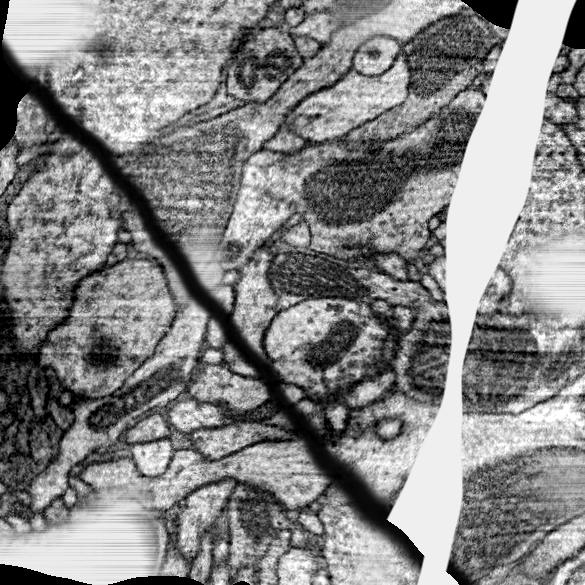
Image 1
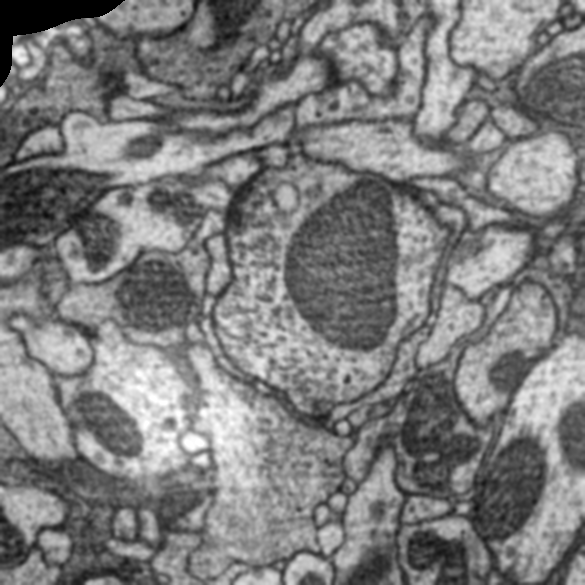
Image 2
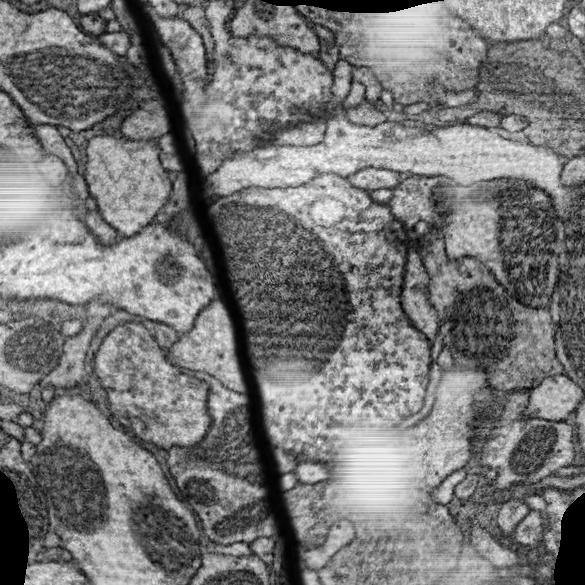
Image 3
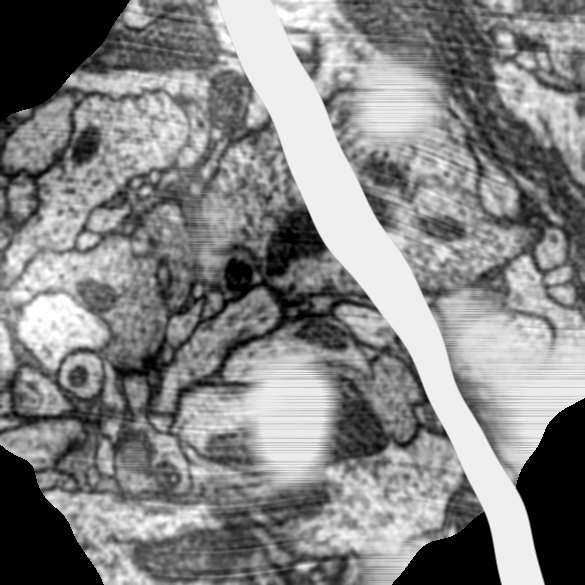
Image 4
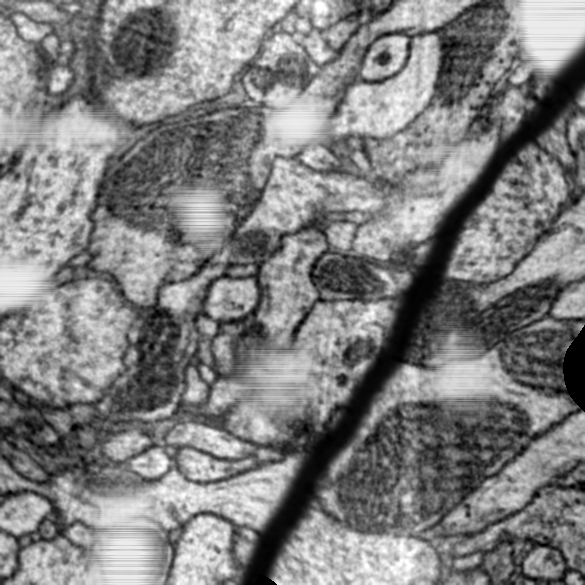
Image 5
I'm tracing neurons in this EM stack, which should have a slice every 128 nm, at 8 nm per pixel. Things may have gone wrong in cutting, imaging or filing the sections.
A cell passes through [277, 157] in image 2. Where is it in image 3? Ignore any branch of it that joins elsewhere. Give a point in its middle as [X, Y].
[371, 180]

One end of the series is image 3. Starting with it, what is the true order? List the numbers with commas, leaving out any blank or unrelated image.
3, 2, 4, 5, 1

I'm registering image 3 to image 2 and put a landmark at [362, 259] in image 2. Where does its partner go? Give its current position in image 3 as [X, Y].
[252, 277]

